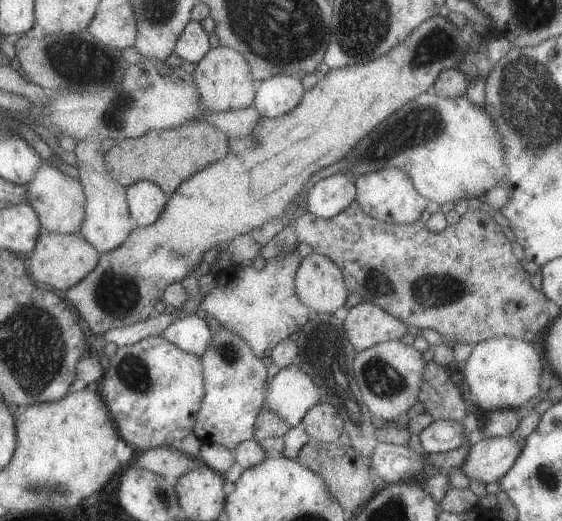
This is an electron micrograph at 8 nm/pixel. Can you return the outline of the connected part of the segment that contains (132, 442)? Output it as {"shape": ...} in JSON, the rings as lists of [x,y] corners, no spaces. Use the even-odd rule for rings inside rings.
{"shape":[[[162,336],[118,347],[109,357],[101,391],[119,424],[120,436],[129,446],[147,451],[172,446],[194,434],[206,396],[201,357],[183,351]]]}

